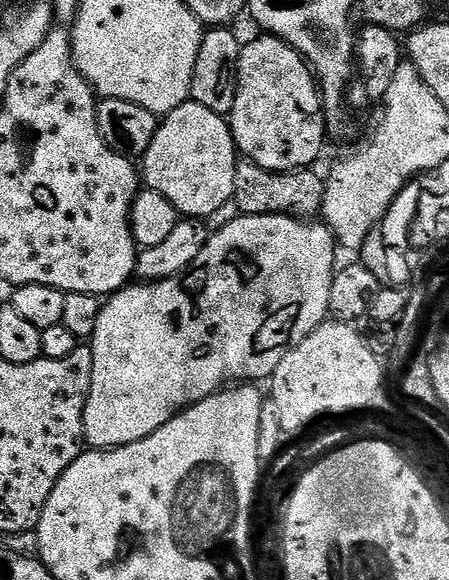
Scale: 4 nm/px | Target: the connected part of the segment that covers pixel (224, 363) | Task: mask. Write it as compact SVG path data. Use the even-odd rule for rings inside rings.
M264 211L259 215L252 216L256 217L237 216L235 221L215 230L209 236L198 259L194 259L194 263L188 266L183 273L172 277L163 277L159 281L129 283L123 288L117 289L101 304L96 326L90 335L92 385L88 389L88 402L84 405L84 441L89 446L97 449L109 449L114 445L124 445L126 442L136 441L138 438L144 437L145 433L152 433L153 430L164 425L189 403L209 397L210 394L217 392L221 386L233 379L267 378L280 361L282 351L287 350L293 344L297 335L313 333L319 325L324 324L330 313L328 304L330 303L332 275L338 268L338 262L336 262L338 242L332 236L332 230L319 220L297 219L295 216L283 213Z

